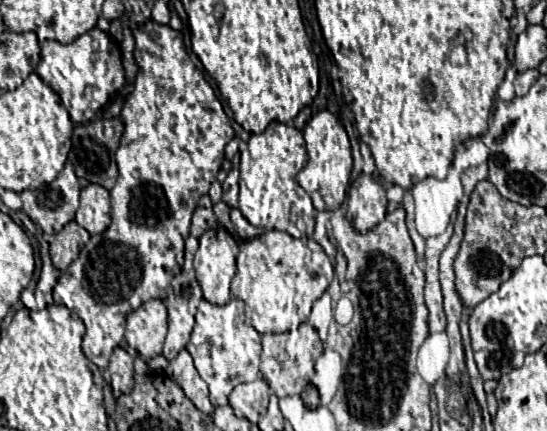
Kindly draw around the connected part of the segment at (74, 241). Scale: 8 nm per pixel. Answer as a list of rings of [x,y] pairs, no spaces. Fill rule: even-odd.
[[[75,220],[66,224],[50,242],[50,256],[52,264],[64,272],[74,258],[78,258],[82,246],[87,244],[91,235],[81,226],[76,224]]]

